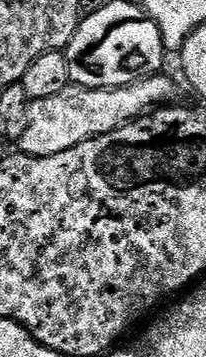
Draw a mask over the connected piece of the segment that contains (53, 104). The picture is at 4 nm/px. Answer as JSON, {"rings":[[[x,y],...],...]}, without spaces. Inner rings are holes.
{"rings":[[[150,75],[139,80],[125,90],[126,97],[122,97],[125,94],[122,89],[89,89],[71,83],[64,91],[60,91],[60,95],[48,95],[44,99],[31,101],[28,123],[22,136],[17,138],[17,148],[29,157],[47,157],[60,151],[68,151],[68,147],[76,147],[89,137],[99,137],[118,129],[123,123],[137,118],[147,108],[145,105],[149,101],[162,103],[167,100],[165,97],[173,91],[174,85],[162,76]]]}

